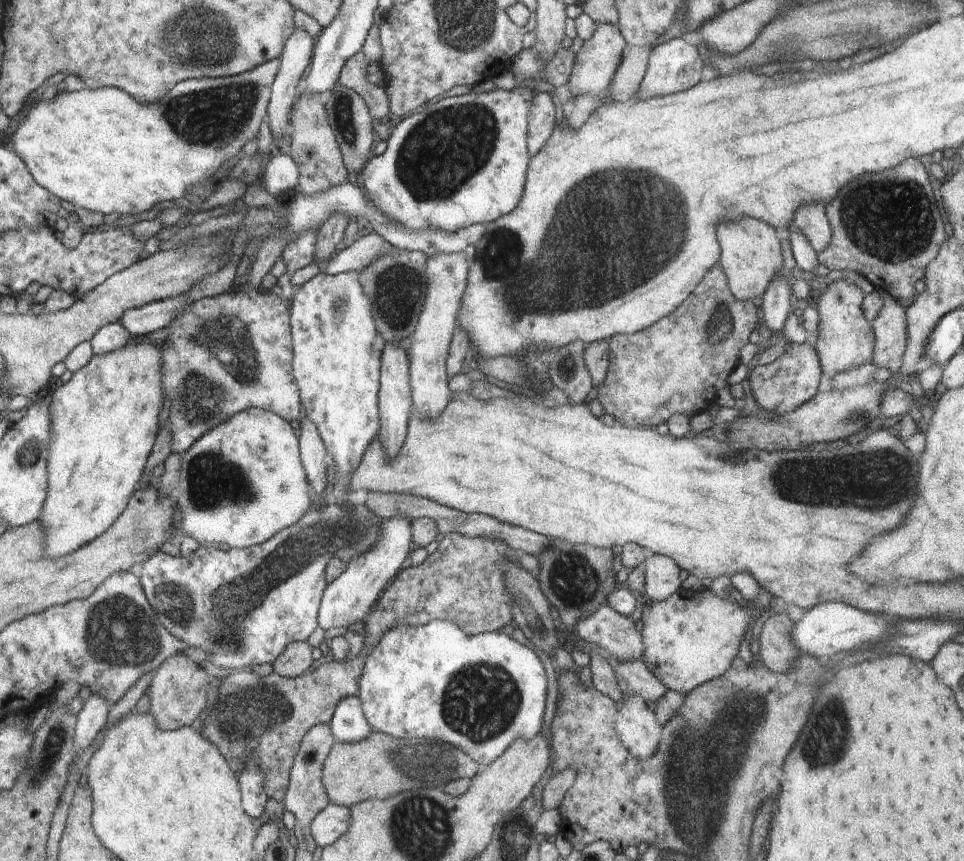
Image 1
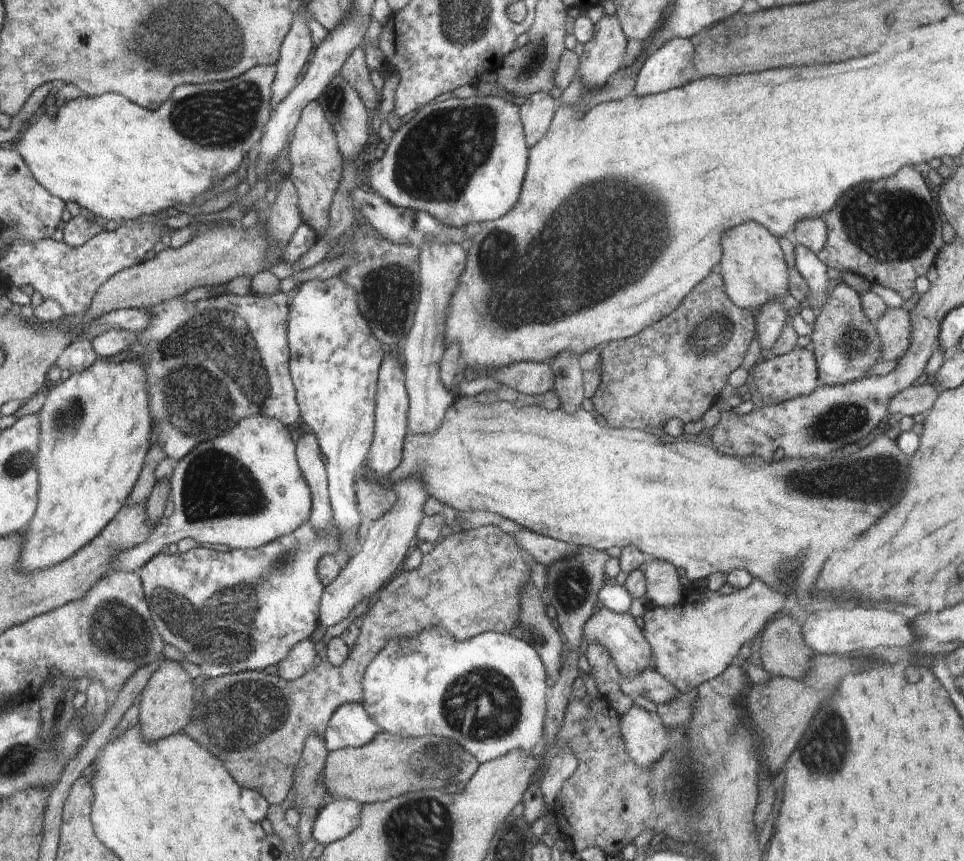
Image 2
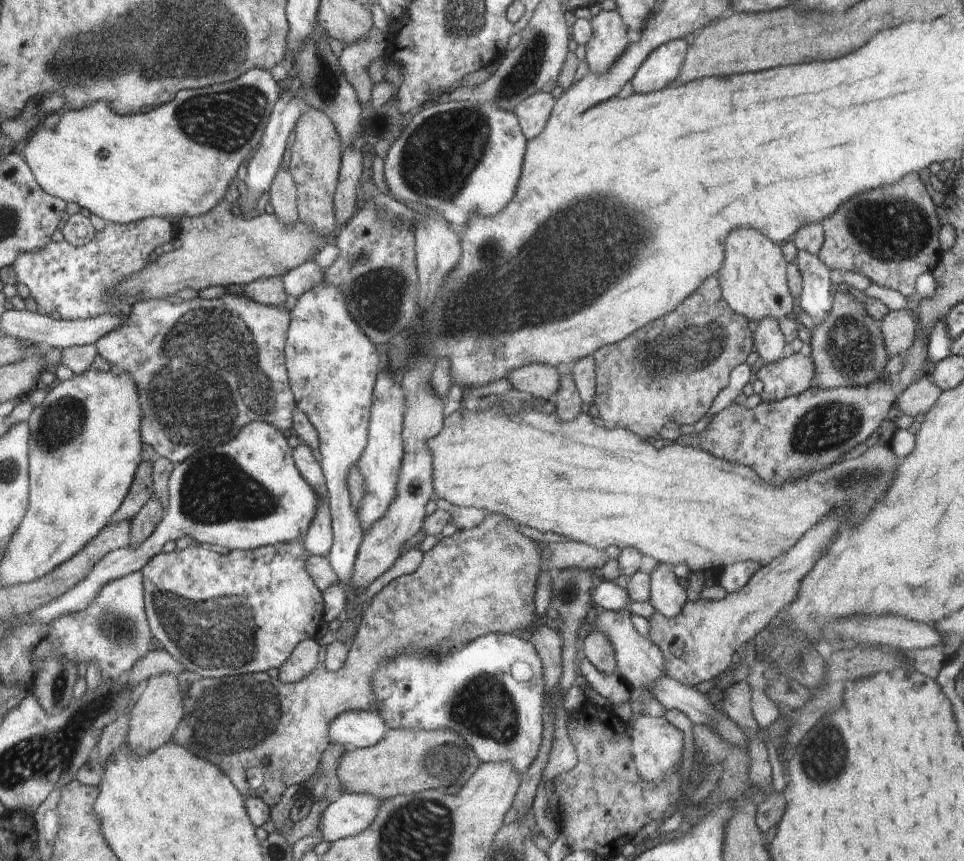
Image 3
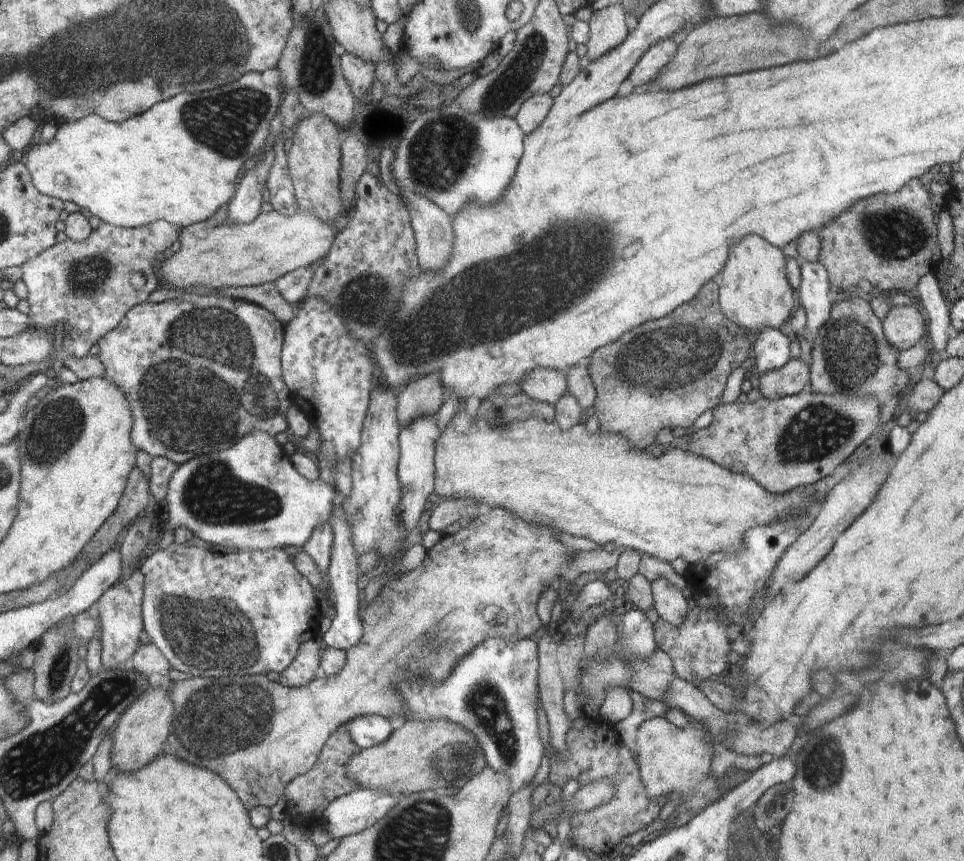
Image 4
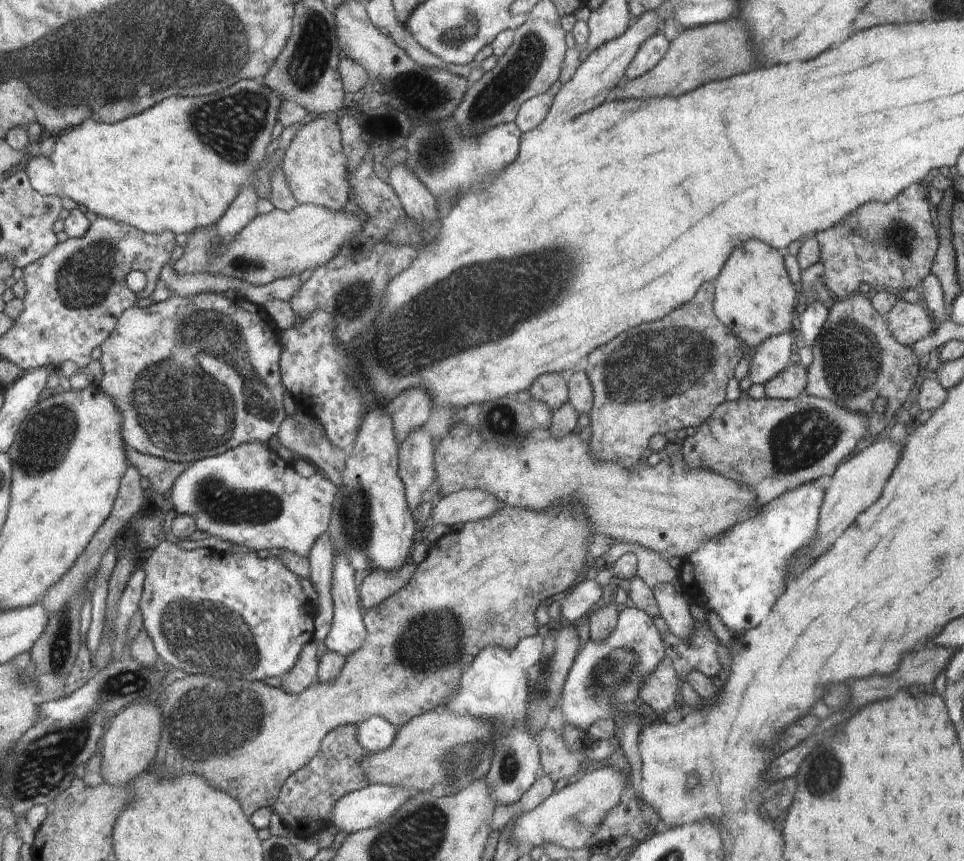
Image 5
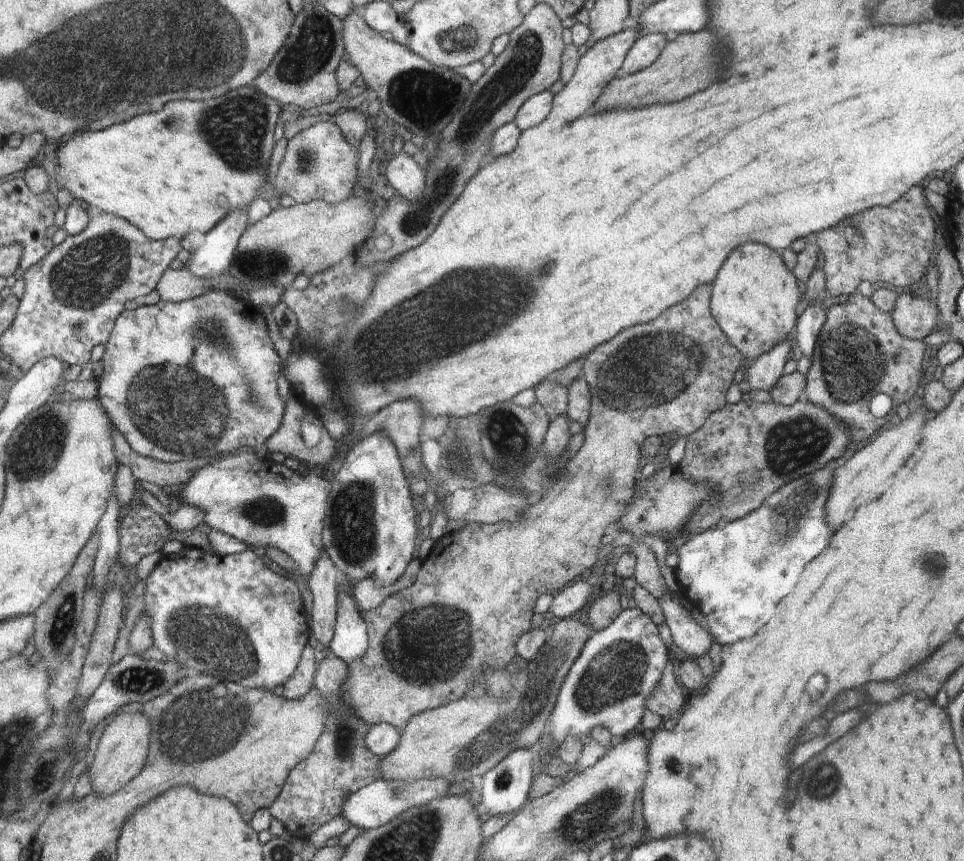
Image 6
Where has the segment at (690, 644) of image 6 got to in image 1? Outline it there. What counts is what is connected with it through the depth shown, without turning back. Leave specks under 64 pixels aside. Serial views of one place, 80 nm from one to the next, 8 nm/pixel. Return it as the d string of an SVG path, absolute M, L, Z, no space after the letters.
M652 555L642 566L645 585L642 596L646 600L663 601L681 586L680 566L670 557Z

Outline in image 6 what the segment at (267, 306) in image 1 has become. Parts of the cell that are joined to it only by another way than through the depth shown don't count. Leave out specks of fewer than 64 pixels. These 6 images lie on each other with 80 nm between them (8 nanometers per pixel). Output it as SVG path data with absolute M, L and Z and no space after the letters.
M212 289L205 295L180 302L159 301L153 305L144 305L135 310L124 310L115 320L115 328L105 344L105 352L101 358L103 373L98 379L100 387L98 400L107 410L114 426L126 439L130 448L142 456L159 460L165 463L177 463L185 460L204 459L225 455L237 449L252 448L258 454L264 455L266 444L282 426L282 414L284 402L278 394L278 376L281 374L282 360L276 350L272 348L266 320L260 311L260 307L244 300L240 296L234 296L231 292Z

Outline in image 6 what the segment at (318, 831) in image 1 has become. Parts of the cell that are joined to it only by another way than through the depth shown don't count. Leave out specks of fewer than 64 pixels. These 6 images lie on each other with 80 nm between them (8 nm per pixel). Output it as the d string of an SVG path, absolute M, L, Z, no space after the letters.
M380 778L374 783L367 784L366 787L362 787L354 795L350 795L347 802L343 804L340 814L350 822L351 826L363 828L364 831L375 829L395 819L398 815L402 815L409 808L428 804L428 802L443 797L452 784L454 782L447 779L405 781Z

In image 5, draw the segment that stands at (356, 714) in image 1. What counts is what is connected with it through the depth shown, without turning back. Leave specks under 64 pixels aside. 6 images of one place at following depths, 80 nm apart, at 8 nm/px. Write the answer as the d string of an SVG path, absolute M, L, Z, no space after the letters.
M382 717L370 718L358 726L358 741L368 754L384 750L394 740L398 727Z

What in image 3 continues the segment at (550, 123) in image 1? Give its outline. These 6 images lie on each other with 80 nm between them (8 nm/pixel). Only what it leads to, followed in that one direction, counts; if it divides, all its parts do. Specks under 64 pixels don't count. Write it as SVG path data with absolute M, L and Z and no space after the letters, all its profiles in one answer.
M538 92L526 99L515 108L515 116L528 140L535 138L546 126L550 114L553 112L555 99L550 93Z

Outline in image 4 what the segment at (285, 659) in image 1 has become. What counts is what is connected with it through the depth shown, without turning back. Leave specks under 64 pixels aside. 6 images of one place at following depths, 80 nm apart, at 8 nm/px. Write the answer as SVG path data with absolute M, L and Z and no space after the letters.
M316 639L307 640L299 648L294 662L280 673L279 682L288 687L299 687L324 676L320 666L320 644Z

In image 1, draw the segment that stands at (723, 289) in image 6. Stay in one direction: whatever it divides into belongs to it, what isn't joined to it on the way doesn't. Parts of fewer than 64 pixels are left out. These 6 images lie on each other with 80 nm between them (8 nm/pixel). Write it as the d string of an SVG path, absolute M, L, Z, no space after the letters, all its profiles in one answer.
M744 216L742 220L724 220L718 228L719 247L722 249L722 259L718 263L727 275L731 293L741 301L760 299L784 267L776 229L763 220Z

